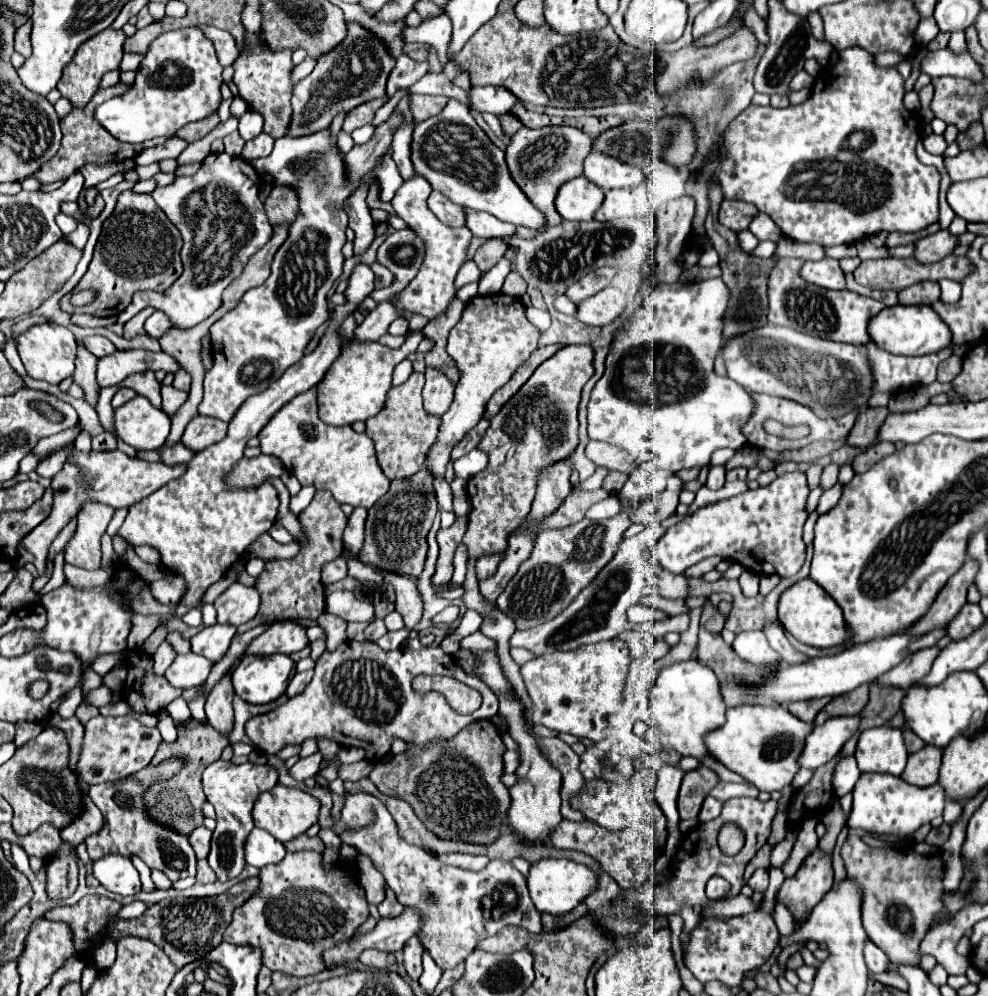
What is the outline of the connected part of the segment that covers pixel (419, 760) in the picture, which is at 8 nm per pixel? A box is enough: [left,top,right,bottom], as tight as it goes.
[368,719,510,845]

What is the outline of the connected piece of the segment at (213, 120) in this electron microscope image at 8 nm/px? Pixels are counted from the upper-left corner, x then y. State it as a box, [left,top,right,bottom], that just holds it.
[184,115,220,143]

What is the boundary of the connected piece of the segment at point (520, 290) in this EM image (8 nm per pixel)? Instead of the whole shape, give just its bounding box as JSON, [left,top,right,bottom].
[502,273,526,297]

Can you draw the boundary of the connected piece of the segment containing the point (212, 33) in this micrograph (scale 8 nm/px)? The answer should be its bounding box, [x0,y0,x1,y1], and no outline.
[196,25,239,66]

